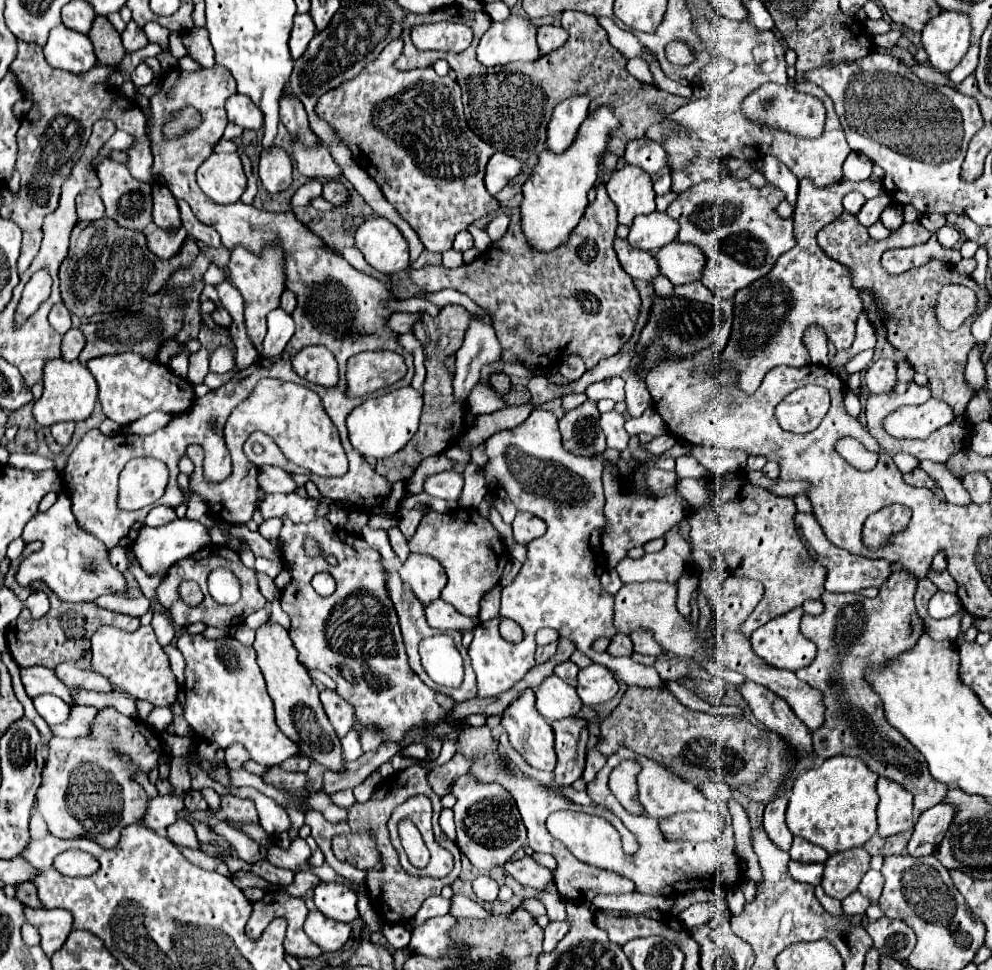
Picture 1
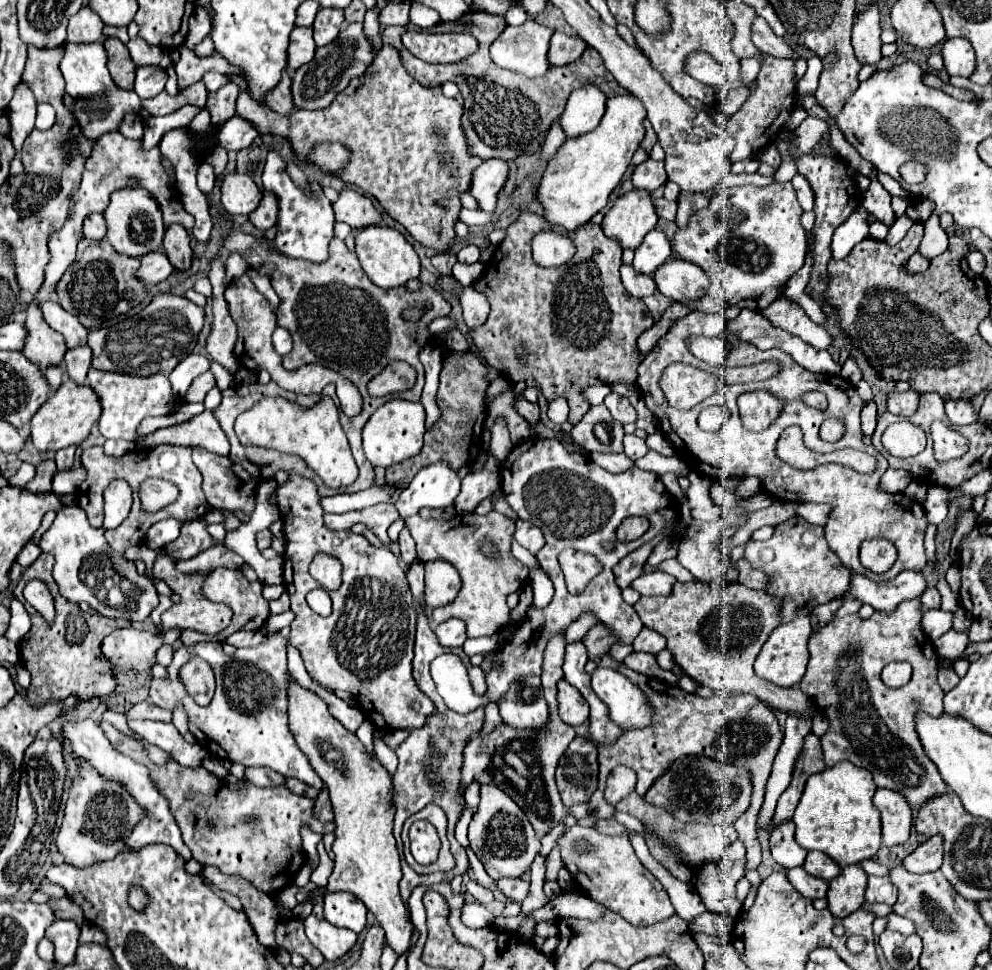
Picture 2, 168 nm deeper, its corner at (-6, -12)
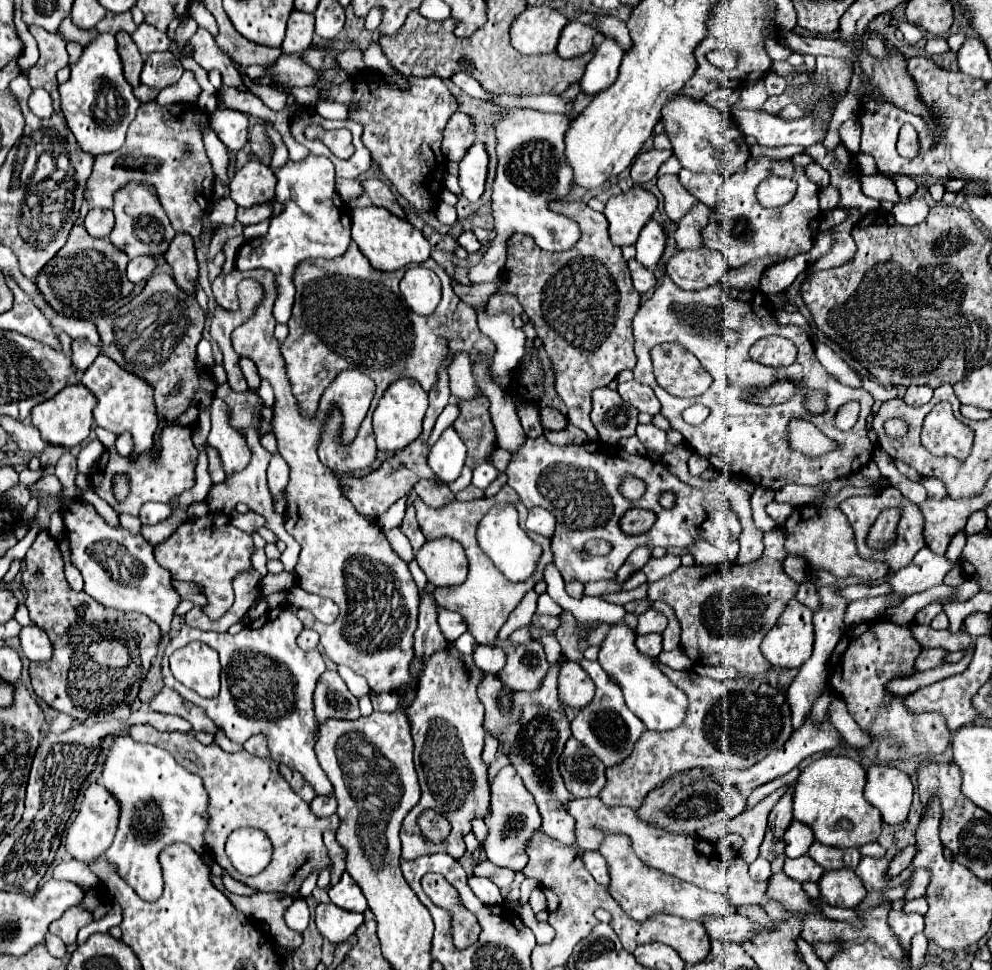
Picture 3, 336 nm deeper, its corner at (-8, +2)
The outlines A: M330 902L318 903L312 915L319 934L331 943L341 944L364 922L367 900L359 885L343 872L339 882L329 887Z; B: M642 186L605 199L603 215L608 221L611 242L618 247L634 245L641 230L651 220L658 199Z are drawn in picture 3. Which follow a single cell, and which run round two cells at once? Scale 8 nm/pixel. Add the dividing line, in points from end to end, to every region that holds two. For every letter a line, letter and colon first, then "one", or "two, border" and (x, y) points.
A: two, border (329, 902), (341, 908), (362, 913)
B: one

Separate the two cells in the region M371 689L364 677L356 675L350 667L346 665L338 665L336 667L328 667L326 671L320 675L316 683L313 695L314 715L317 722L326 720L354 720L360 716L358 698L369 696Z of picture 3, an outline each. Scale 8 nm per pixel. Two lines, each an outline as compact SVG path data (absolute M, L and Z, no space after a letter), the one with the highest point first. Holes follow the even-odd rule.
M338 665L334 668L339 673L341 678L343 678L345 684L347 684L347 688L349 689L350 693L355 695L357 698L369 696L371 689L364 677L356 675L354 671L346 665Z
M333 667L326 668L316 683L313 695L317 722L326 720L354 720L360 716L358 698L350 693L347 684Z

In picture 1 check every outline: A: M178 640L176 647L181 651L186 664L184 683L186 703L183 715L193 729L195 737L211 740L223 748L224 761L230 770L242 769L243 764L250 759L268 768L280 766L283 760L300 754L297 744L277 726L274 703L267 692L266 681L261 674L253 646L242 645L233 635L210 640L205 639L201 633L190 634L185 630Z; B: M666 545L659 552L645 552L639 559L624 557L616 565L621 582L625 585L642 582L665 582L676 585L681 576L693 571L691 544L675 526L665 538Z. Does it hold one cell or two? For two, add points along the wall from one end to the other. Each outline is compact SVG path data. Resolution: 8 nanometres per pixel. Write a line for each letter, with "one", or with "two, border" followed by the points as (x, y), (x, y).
A: two, border (223, 748), (238, 742), (251, 758)
B: one

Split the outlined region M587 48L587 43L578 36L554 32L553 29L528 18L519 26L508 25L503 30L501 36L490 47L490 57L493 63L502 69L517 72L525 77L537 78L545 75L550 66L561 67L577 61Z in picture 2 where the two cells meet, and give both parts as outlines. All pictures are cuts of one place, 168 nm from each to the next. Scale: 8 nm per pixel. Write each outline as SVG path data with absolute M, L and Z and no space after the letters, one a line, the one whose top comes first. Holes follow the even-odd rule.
M528 18L519 26L508 25L503 30L501 36L490 47L490 57L493 63L502 69L508 69L529 78L543 76L550 69L548 51L553 35L553 29Z
M554 32L548 51L550 66L570 65L577 61L587 48L587 43L576 35L569 36L565 32Z

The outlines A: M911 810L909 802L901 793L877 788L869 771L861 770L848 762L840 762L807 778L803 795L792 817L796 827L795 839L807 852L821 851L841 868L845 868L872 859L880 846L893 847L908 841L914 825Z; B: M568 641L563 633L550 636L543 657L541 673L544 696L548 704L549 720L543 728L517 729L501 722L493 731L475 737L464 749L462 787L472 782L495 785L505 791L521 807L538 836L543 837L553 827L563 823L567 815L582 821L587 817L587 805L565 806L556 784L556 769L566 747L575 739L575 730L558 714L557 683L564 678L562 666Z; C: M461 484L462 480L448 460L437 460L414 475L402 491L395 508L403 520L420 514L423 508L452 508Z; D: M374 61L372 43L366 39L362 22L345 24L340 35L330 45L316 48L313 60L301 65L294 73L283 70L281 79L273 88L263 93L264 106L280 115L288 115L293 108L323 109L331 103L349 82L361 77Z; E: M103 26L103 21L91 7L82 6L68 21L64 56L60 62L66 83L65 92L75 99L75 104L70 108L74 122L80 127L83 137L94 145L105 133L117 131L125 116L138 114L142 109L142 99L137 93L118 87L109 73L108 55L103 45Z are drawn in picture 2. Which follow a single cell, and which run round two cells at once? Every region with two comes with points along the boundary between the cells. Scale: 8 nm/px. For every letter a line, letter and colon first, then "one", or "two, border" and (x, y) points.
A: two, border (877, 788), (871, 800), (880, 816), (882, 845)
B: one
C: one
D: two, border (292, 73), (289, 93), (295, 105)
E: two, border (102, 40), (99, 39), (88, 43), (66, 42)

